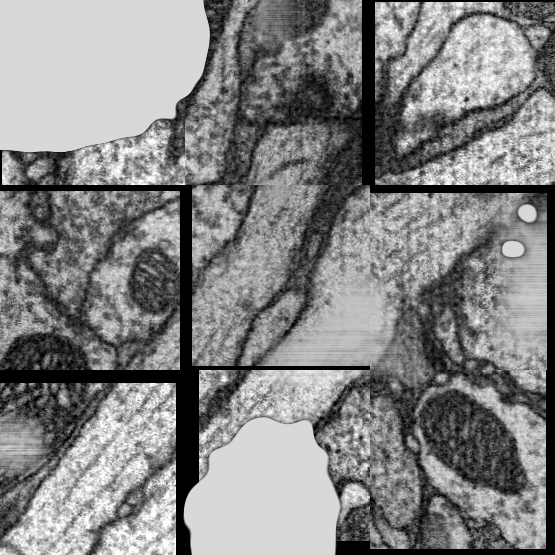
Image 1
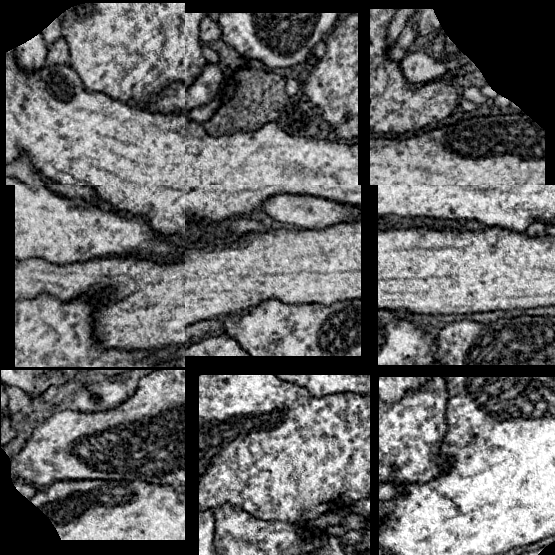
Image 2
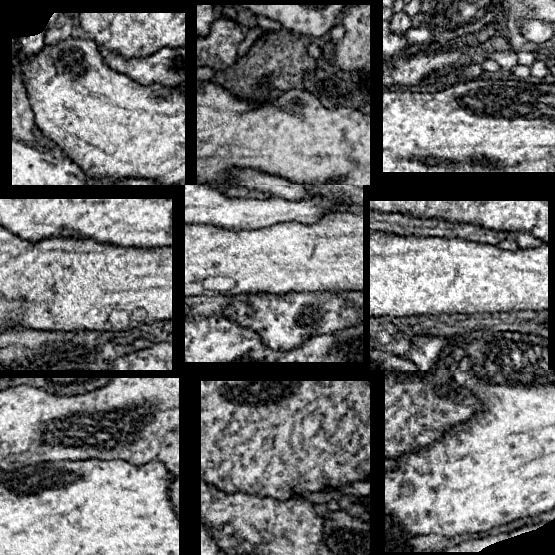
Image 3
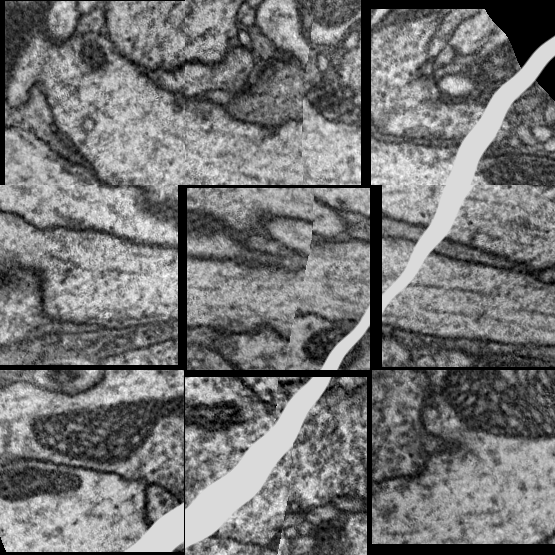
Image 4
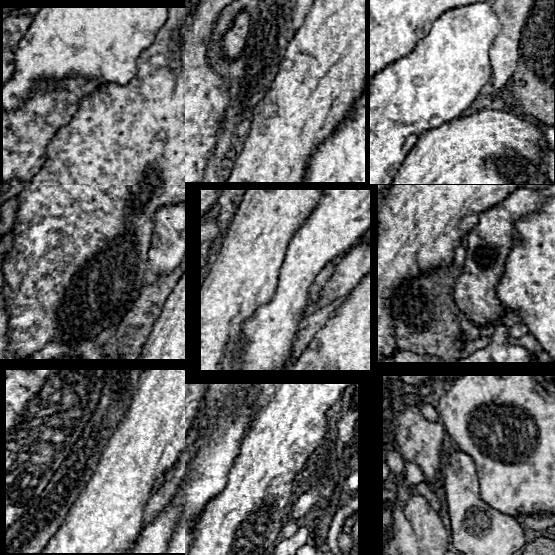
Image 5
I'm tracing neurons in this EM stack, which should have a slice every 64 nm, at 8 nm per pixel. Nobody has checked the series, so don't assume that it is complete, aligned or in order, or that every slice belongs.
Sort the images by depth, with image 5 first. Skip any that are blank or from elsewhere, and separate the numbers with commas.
5, 3, 4, 2, 1

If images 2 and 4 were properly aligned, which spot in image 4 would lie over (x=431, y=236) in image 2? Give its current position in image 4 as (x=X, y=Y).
(x=446, y=259)

